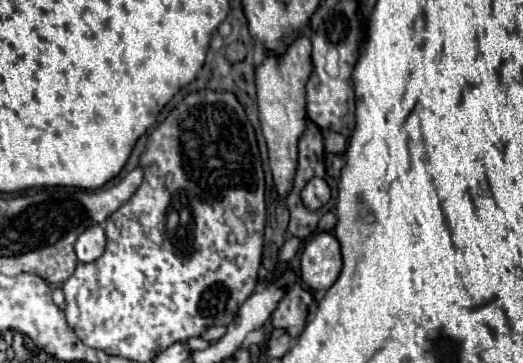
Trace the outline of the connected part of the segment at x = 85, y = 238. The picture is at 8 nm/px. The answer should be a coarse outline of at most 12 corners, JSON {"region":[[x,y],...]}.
{"region":[[93,225],[79,235],[75,253],[81,263],[105,251],[105,229]]}

